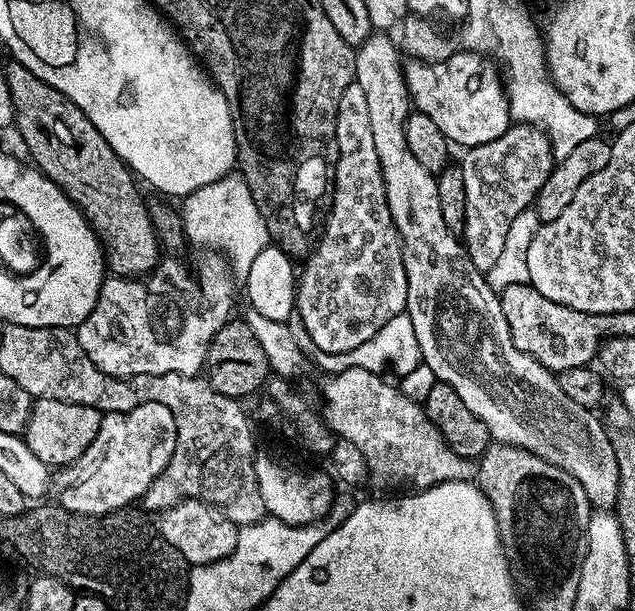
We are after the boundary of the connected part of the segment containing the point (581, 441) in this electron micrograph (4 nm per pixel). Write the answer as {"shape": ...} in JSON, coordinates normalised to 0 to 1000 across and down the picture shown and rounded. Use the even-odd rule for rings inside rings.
{"shape":[[[586,54],[559,83],[559,134],[569,139],[569,146],[575,152],[575,172],[581,177],[581,205],[587,216],[587,237],[594,237],[594,264],[600,270],[600,283],[603,285],[603,316],[609,321],[613,349],[616,350],[616,358],[622,363],[622,383],[635,399],[638,511],[646,524],[650,525],[652,543],[657,545],[657,556],[661,565],[665,592],[669,597],[676,597],[676,604],[682,604],[690,625],[707,630],[720,643],[720,650],[726,650],[726,656],[732,656],[732,663],[739,663],[743,676],[751,676],[751,682],[757,682],[757,689],[764,689],[764,696],[770,702],[778,723],[819,732],[858,755],[865,755],[865,761],[877,761],[883,768],[890,768],[890,774],[909,781],[909,787],[915,791],[915,800],[921,800],[924,818],[932,827],[943,833],[967,831],[969,817],[975,812],[975,763],[972,761],[972,748],[969,746],[965,728],[959,722],[956,705],[950,700],[948,684],[932,668],[909,663],[909,656],[901,656],[899,651],[890,650],[876,609],[868,607],[858,597],[852,597],[839,584],[833,584],[833,578],[820,578],[820,571],[814,571],[814,565],[808,565],[808,558],[802,552],[802,532],[795,525],[795,512],[789,512],[789,493],[783,478],[767,463],[765,448],[748,439],[745,427],[735,417],[735,406],[729,403],[720,385],[702,372],[699,357],[694,355],[687,288],[679,286],[676,277],[669,277],[669,270],[663,270],[663,264],[657,264],[657,257],[650,257],[650,249],[644,244],[644,231],[638,231],[638,198],[650,180],[650,170],[647,157],[641,154],[641,131],[635,128],[636,105],[633,101],[628,103],[630,79],[625,75],[624,65],[620,70],[609,57],[614,56]]]}

